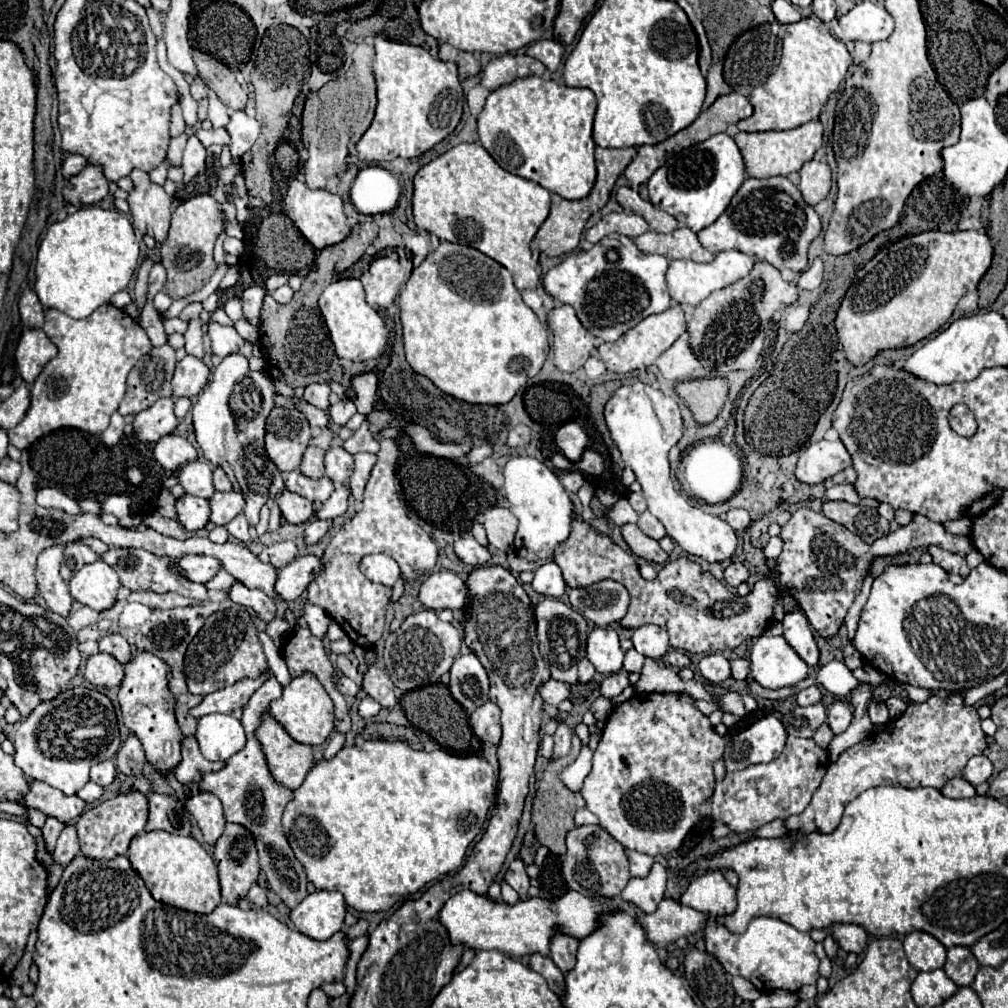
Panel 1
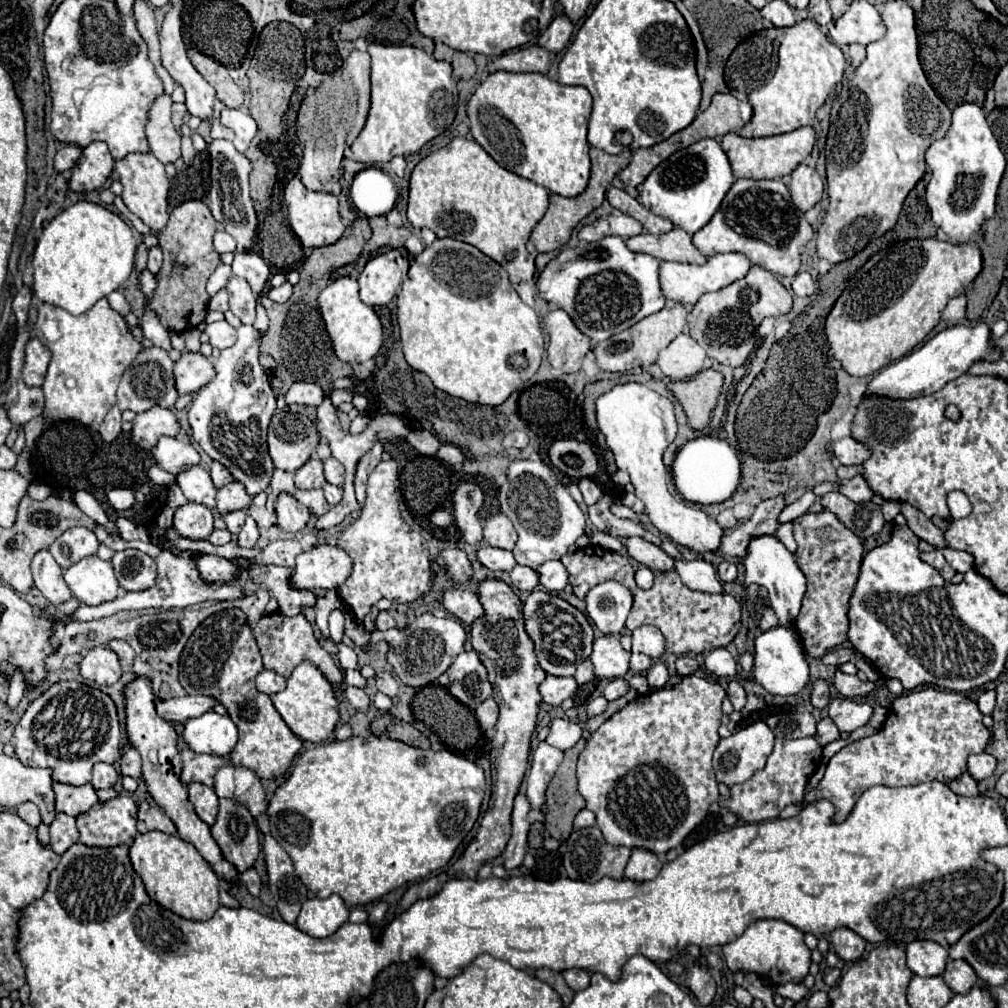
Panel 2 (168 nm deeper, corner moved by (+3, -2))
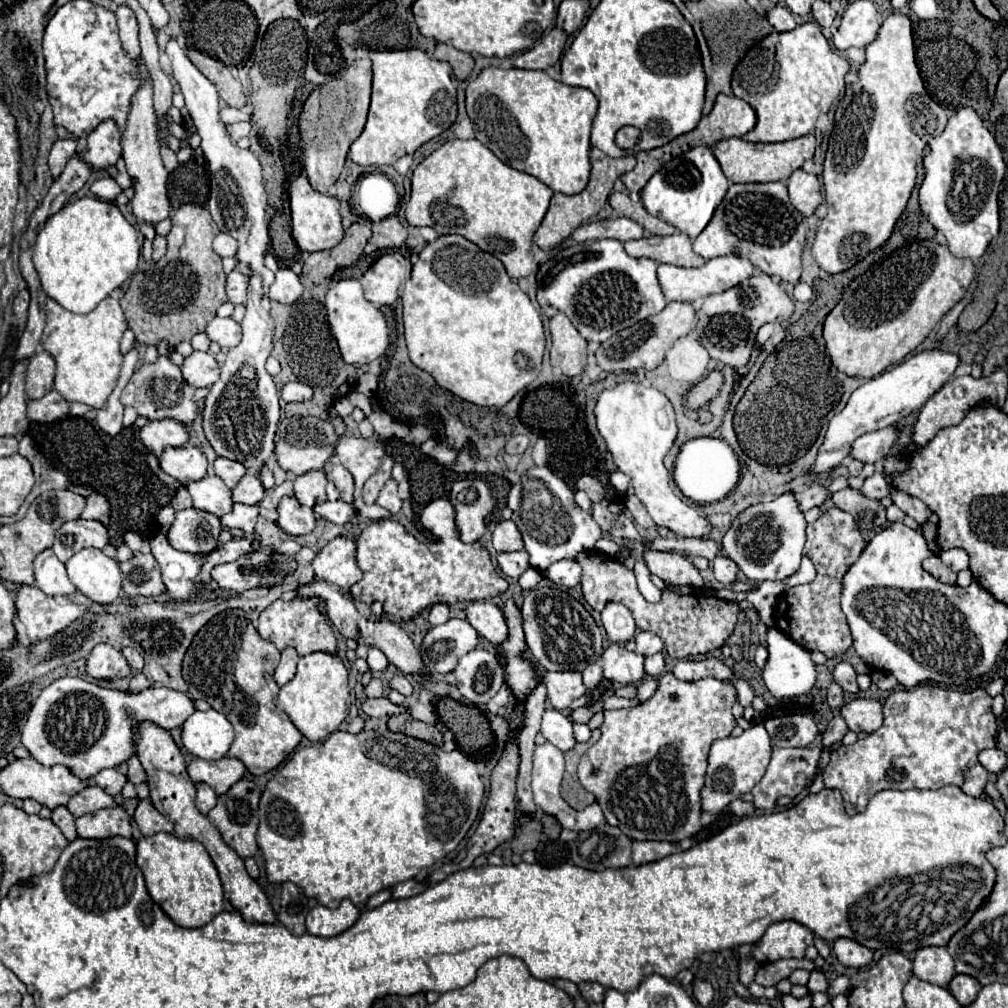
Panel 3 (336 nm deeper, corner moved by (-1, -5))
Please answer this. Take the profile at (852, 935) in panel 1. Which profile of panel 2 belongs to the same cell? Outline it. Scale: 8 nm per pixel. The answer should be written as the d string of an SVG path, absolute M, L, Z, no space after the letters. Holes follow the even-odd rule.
M837 928L831 932L831 942L835 946L835 952L839 958L843 958L845 962L855 962L863 956L865 952L865 940L855 934L849 928Z

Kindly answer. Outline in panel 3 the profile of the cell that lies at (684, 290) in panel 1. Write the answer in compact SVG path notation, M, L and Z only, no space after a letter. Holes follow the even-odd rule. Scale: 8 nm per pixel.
M737 255L709 259L703 267L697 267L697 269L685 269L685 267L675 267L675 265L659 265L659 269L657 269L659 285L661 285L665 299L667 301L687 301L698 311L703 307L703 301L707 295L723 293L723 291L739 285L741 281L749 279L751 273L753 273L751 261L745 257L737 257Z

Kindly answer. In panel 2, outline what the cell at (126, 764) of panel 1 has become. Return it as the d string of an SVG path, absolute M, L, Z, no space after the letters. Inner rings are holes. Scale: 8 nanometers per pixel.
M131 746L119 760L119 768L123 776L131 776L131 778L141 778L141 756L139 752Z

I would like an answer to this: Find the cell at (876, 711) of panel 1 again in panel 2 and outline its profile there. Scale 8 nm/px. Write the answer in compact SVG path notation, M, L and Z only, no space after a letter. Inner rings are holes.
M835 698L827 706L829 718L835 722L839 732L851 734L859 726L865 726L873 716L873 708L867 702L855 702L849 698Z

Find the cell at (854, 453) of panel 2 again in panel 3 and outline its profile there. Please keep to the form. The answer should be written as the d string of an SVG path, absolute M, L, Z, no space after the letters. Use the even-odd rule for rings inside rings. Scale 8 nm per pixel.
M891 425L867 435L861 435L853 443L851 457L859 459L861 463L877 463L881 457L887 457L893 453L897 441L899 441L901 425Z

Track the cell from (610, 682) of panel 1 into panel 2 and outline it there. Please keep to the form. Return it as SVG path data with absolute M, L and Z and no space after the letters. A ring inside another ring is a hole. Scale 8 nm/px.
M613 678L613 680L605 686L603 696L605 696L607 700L615 700L615 698L623 696L627 690L629 690L629 682L627 682L625 678Z

